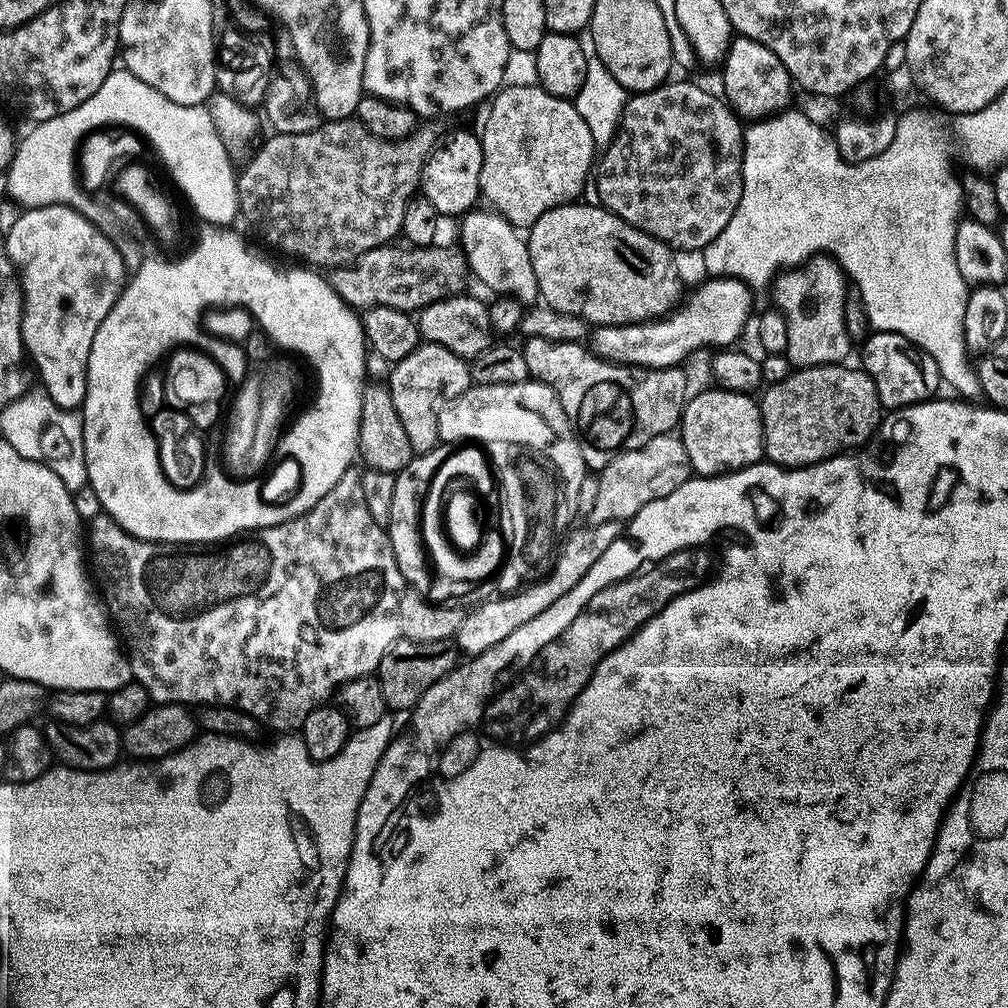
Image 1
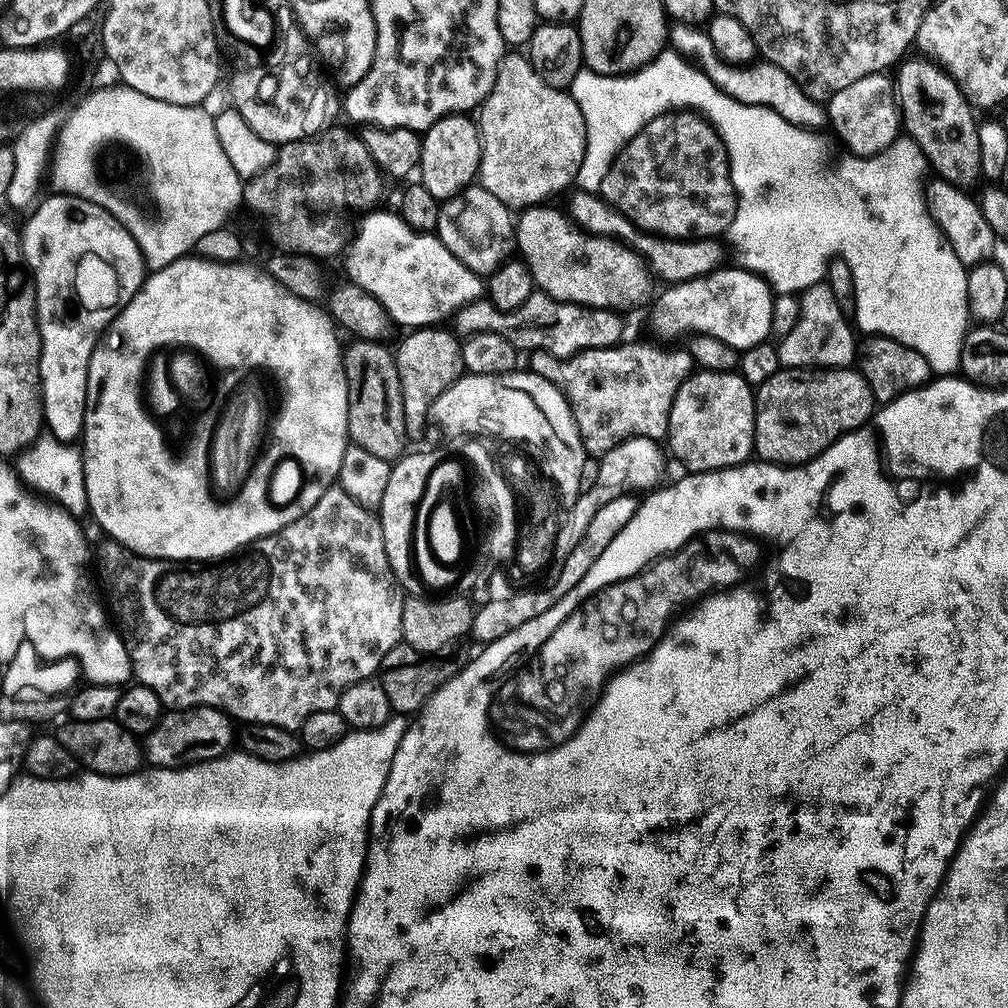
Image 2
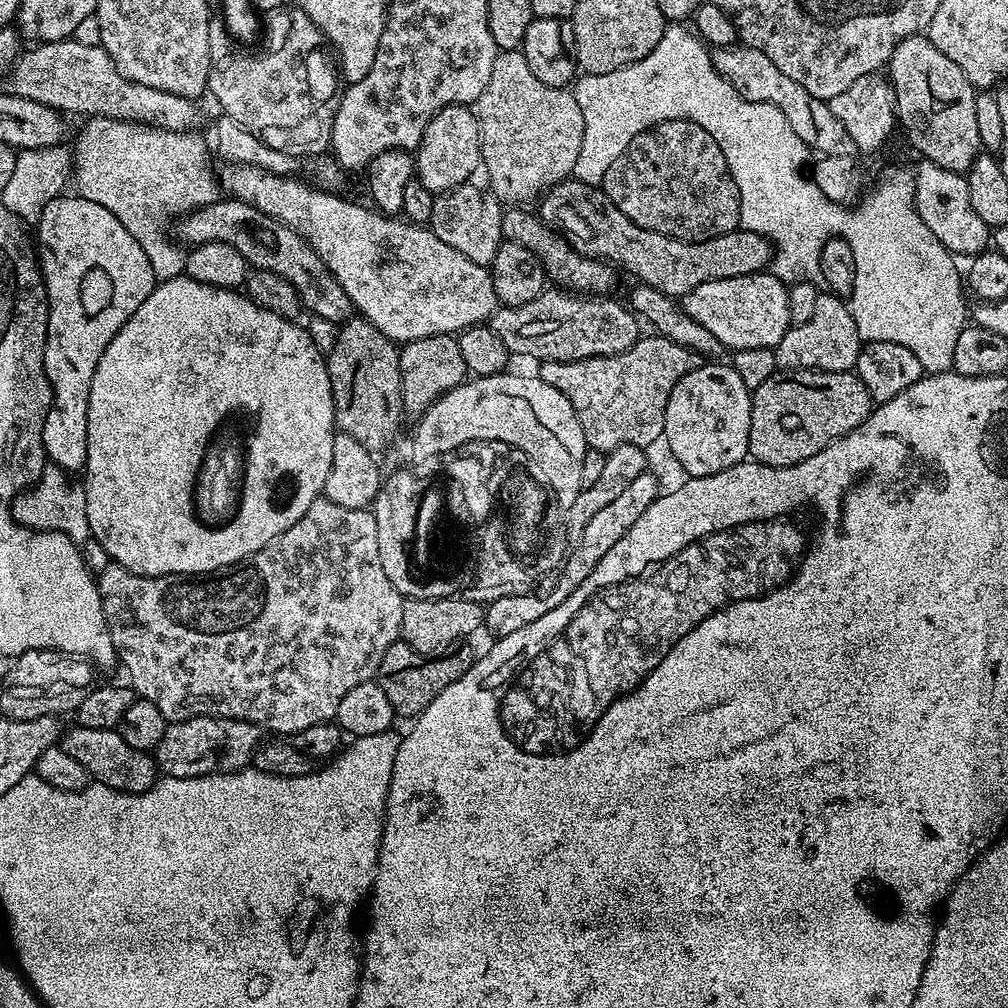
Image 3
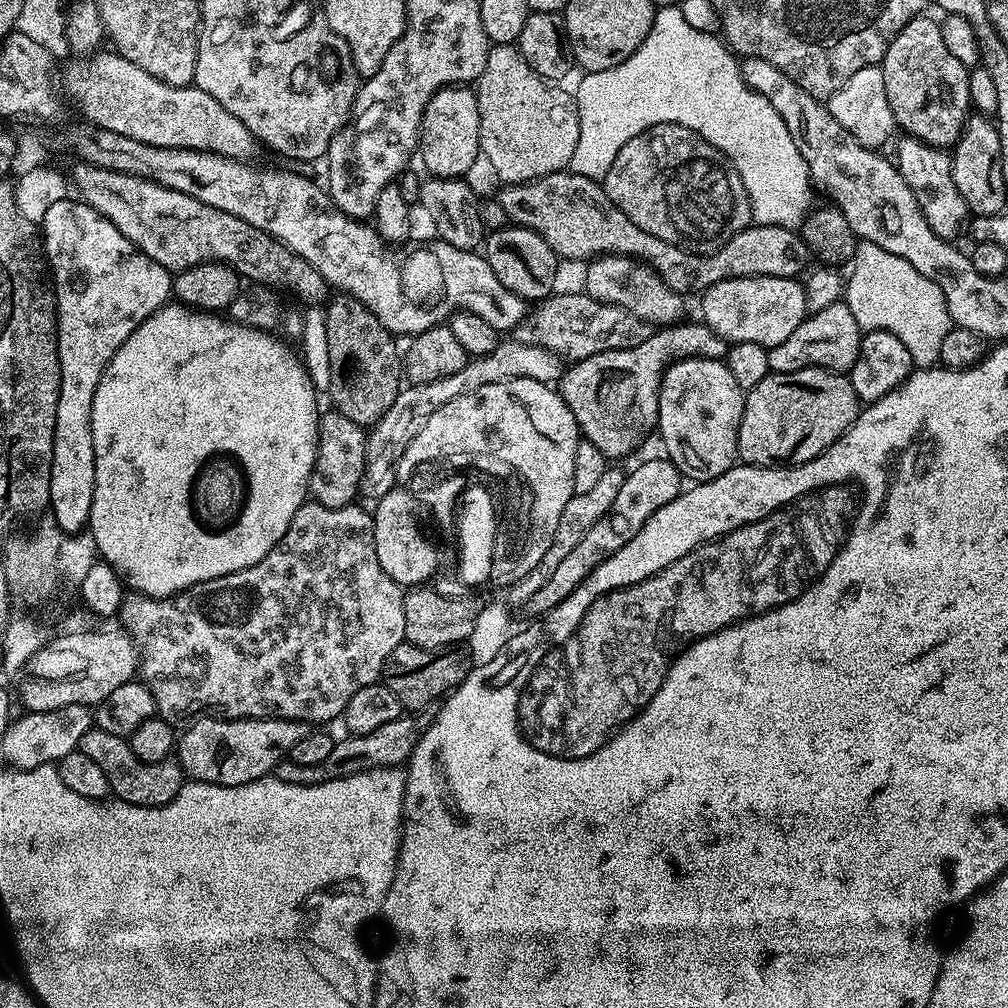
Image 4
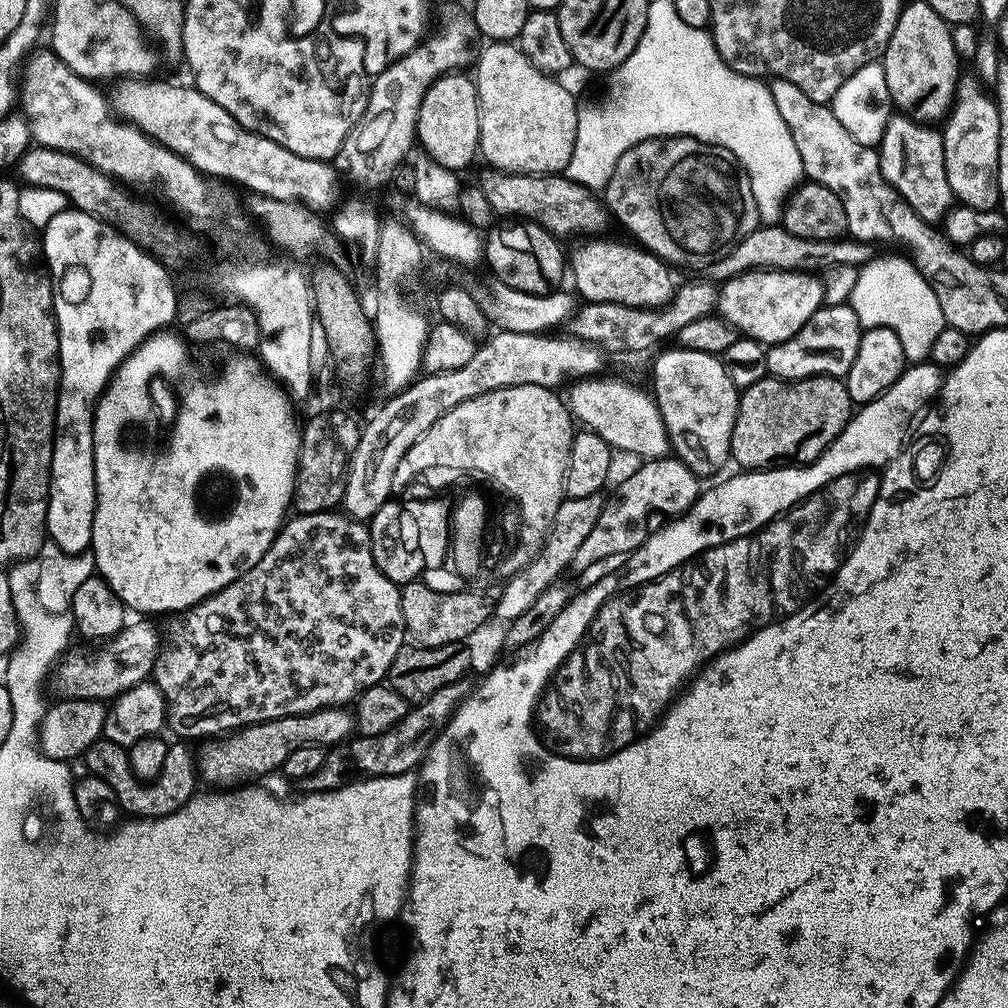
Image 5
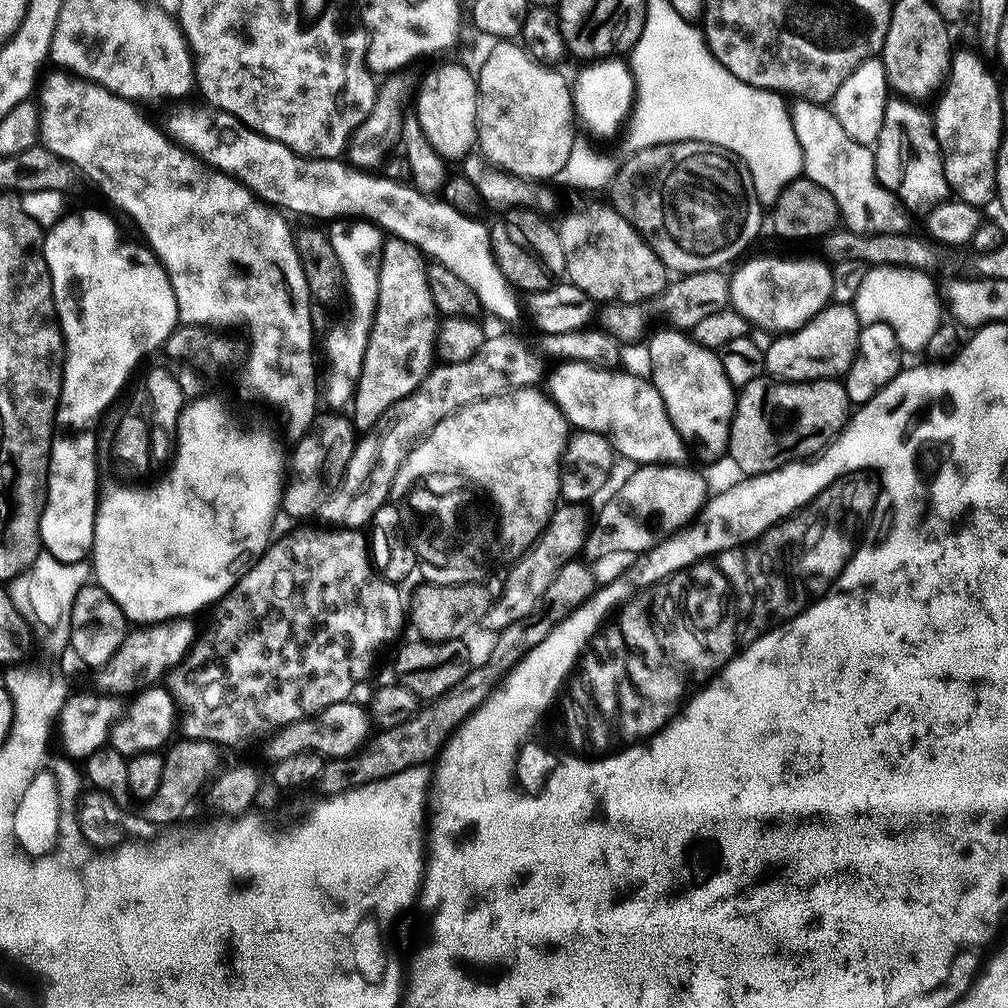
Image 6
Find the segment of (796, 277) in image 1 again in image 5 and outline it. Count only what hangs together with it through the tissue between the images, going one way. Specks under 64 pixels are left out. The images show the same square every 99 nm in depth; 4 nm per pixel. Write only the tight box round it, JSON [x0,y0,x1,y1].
[768,303,861,380]

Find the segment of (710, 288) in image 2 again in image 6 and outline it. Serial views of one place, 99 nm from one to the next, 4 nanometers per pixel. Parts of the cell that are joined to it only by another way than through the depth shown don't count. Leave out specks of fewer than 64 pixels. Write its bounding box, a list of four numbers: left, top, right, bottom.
[730,256,833,334]

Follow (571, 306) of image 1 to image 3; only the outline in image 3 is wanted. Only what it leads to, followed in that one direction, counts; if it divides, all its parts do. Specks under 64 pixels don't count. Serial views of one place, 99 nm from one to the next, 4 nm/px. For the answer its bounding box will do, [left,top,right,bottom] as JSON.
[502,206,617,294]

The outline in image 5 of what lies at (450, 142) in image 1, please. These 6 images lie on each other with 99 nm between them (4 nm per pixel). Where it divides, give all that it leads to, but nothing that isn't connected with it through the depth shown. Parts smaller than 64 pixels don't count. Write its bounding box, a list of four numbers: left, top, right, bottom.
[416,74,480,173]

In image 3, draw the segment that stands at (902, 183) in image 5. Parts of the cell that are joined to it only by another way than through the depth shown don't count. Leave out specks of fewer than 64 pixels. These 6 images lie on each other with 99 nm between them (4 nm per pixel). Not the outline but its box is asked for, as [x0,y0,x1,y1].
[914,159,990,258]

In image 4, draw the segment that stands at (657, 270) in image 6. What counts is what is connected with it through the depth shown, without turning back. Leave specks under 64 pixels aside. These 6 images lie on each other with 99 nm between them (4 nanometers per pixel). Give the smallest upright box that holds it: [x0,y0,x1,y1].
[582,256,685,326]

